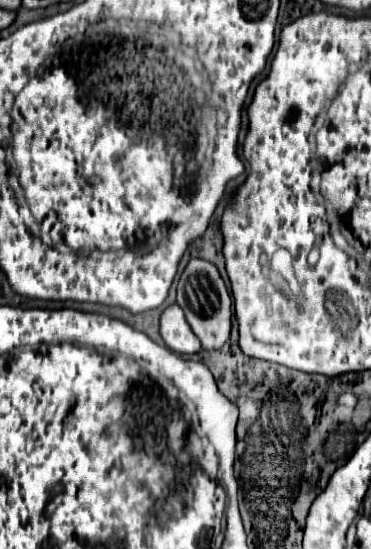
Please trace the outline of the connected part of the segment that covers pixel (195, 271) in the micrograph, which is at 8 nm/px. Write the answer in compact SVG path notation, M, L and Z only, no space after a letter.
M190 259L184 267L178 281L178 297L176 303L184 309L186 321L190 323L196 337L202 341L202 349L220 349L230 337L230 315L232 315L232 299L228 289L216 269L214 263L204 259Z

